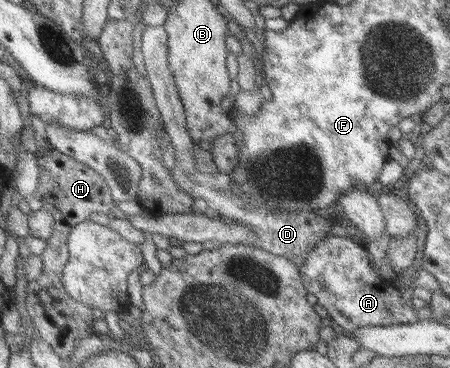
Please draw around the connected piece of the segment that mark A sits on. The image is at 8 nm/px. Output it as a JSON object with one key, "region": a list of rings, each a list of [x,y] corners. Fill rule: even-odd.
{"region":[[[328,236],[303,258],[297,266],[302,286],[326,310],[330,320],[345,333],[363,326],[414,324],[417,321],[412,305],[403,305],[400,293],[390,281],[382,279],[372,269],[371,258],[363,243],[347,237]]]}

